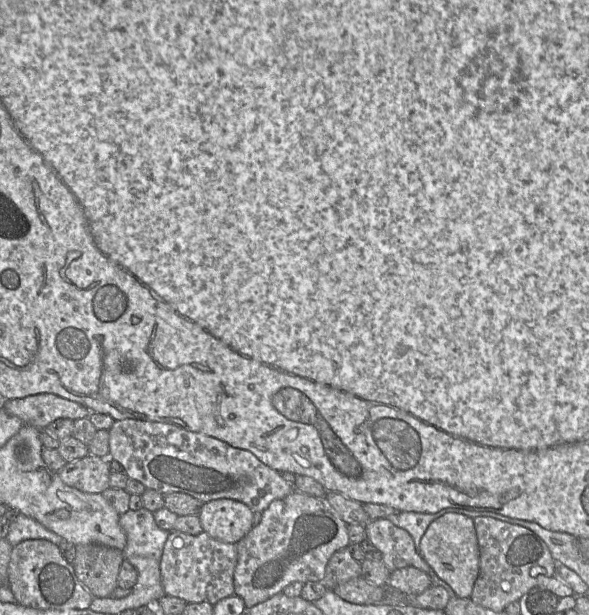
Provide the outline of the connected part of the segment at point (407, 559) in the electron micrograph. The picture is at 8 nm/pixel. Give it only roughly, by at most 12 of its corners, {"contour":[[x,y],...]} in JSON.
{"contour":[[388,518],[370,520],[367,538],[391,572],[414,566],[456,596],[429,570],[405,529]]}

